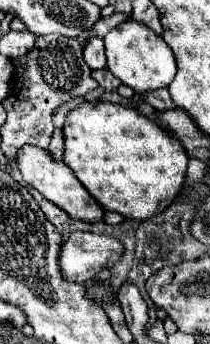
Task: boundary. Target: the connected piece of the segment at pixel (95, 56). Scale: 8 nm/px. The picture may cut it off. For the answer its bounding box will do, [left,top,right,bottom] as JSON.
[84,38,106,70]

